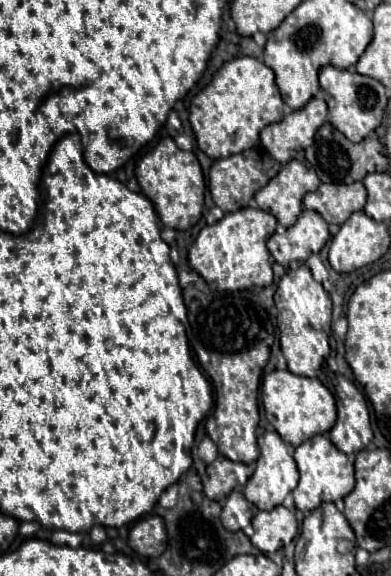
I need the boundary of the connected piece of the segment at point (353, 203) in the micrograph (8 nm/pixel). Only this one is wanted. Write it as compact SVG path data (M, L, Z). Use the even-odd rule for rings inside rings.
M361 182L353 184L321 184L317 192L305 196L303 206L319 212L329 224L343 224L353 212L361 212L367 204L367 190Z

